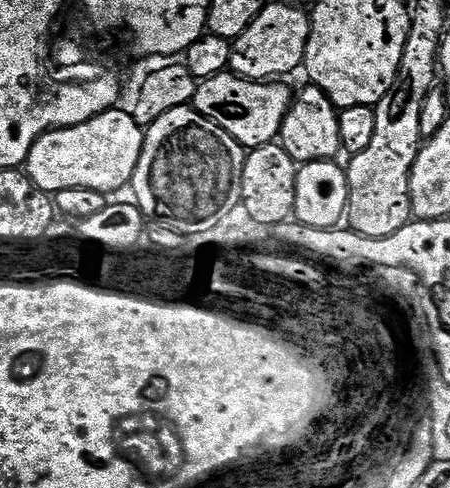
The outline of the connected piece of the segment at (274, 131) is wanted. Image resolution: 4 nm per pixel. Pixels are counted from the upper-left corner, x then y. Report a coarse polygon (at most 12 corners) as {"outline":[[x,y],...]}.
{"outline":[[226,72],[198,81],[192,107],[240,146],[281,133],[281,80]]}

